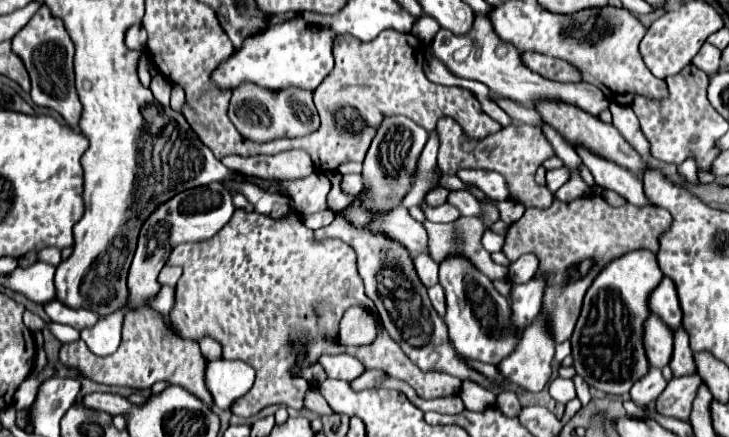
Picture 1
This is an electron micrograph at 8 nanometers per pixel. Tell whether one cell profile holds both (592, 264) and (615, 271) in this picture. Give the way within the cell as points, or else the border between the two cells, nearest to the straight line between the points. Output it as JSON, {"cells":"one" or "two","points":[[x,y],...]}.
{"cells":"two","points":[[587,292],[590,284],[602,271],[602,268],[613,262],[614,258],[623,256],[626,252],[634,251]]}

